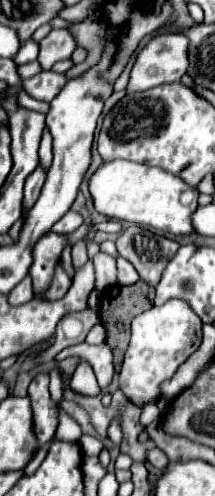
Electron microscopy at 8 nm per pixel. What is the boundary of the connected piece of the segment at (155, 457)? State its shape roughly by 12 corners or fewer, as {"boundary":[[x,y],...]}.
{"boundary":[[157,447],[147,453],[147,461],[161,471],[167,469],[167,455]]}

